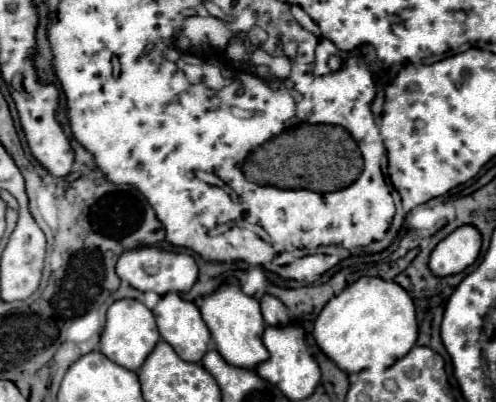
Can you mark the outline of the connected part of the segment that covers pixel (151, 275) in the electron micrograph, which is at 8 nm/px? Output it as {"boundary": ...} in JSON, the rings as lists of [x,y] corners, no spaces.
{"boundary":[[[139,248],[139,250],[129,250],[119,256],[117,276],[141,292],[155,292],[159,296],[165,296],[169,292],[189,292],[191,286],[197,282],[197,264],[193,256],[185,252]]]}

